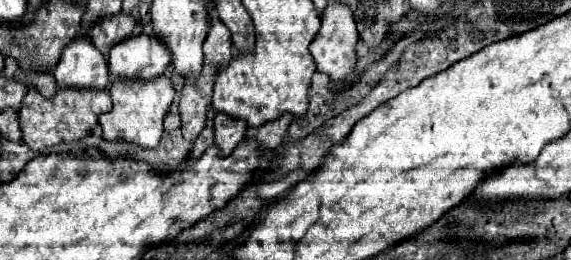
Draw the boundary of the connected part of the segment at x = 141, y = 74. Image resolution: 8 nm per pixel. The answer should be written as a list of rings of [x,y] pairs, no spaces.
[[[137,32],[109,52],[109,72],[113,78],[157,78],[169,62],[171,54],[163,50],[163,42],[155,38],[155,32]]]

